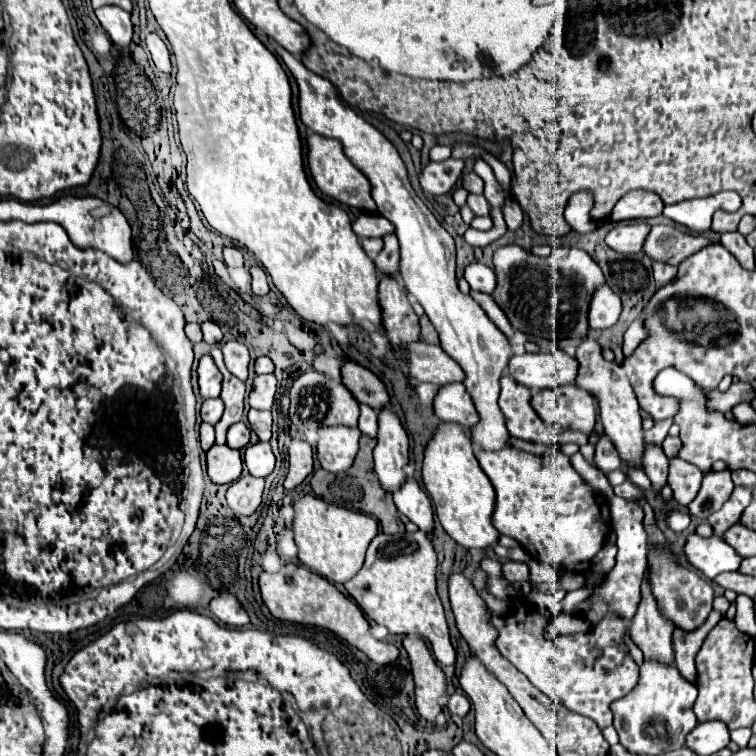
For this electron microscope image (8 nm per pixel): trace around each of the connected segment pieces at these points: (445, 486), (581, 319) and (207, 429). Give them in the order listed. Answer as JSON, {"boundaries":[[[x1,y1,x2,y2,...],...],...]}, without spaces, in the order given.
{"boundaries":[[[441,422,437,426,437,430,433,432,431,440,425,446,423,482,425,482,425,488,431,496,431,500,433,500,433,506,435,506,441,526,457,544,461,544,465,548,485,548,485,546,491,546,497,542,499,532,495,532,495,528,491,524,491,512,495,508,495,490,491,488,491,482,487,480,487,476,483,476,483,470,479,468,479,462,475,460,471,440,463,432,463,428,459,428,459,424]],[[503,246,493,254,497,288,495,302,507,314,509,322,525,334,559,342,569,330,587,332,587,310,591,296,603,284,601,268,579,248,557,248,547,260,533,256,521,246]],[[201,424,201,446,203,450,209,450,215,444,215,430,211,424]]]}

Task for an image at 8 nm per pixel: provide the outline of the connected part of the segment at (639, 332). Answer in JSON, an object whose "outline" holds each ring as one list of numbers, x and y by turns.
{"outline":[[637,318,625,332,625,342,623,342,623,356,631,356,633,350,637,348,637,344,645,338,645,330,643,330,643,322,641,318]]}

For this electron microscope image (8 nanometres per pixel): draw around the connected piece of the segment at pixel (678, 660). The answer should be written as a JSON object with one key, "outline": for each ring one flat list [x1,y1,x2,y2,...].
{"outline":[[717,610,711,612,711,616,705,620,703,626,695,628,695,632,679,632,679,628,673,630,673,652,675,652,675,666,679,668,681,676,687,680,695,680,695,654,701,648,707,632,719,622,721,614]]}

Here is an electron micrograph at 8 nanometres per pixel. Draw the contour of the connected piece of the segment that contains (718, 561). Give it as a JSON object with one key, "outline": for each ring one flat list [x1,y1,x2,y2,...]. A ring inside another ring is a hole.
{"outline":[[699,534,687,536,683,554,695,570,707,576,707,580,713,580,721,572,737,570,743,560,719,536,709,536,709,538,703,538]]}

